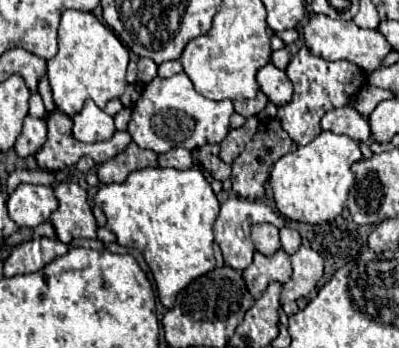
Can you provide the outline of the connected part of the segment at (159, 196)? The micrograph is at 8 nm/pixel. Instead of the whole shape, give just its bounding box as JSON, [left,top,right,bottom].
[93,168,219,308]

